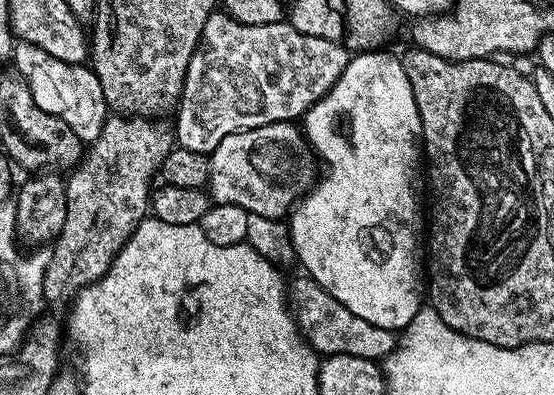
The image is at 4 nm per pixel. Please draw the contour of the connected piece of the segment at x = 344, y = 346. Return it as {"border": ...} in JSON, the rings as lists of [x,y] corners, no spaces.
{"border":[[[301,278],[289,284],[288,302],[302,335],[310,342],[310,346],[318,352],[319,356],[351,355],[382,361],[394,352],[395,332],[380,329],[376,325],[368,325],[364,317],[356,317],[352,309],[340,305],[340,301],[336,301],[336,297],[332,297],[332,293],[325,291],[315,279]]]}

